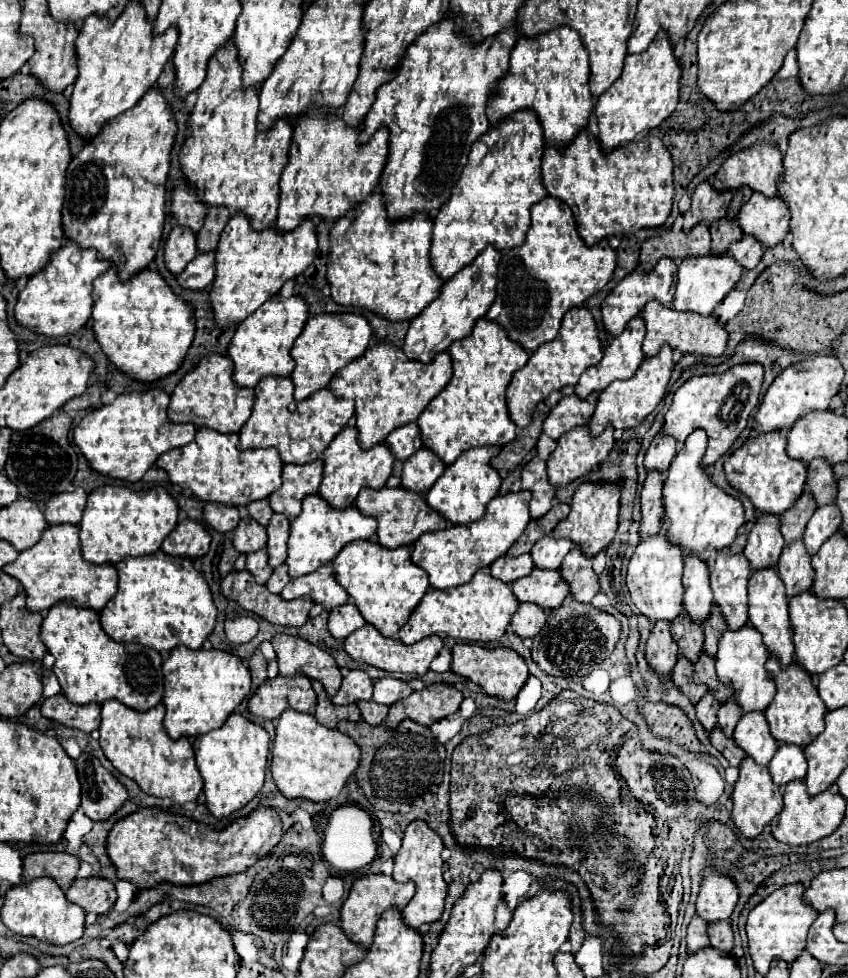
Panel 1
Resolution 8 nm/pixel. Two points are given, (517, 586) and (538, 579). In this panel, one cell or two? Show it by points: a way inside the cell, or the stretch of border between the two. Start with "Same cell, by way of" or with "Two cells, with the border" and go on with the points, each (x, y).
Same cell, by way of (527, 581)

